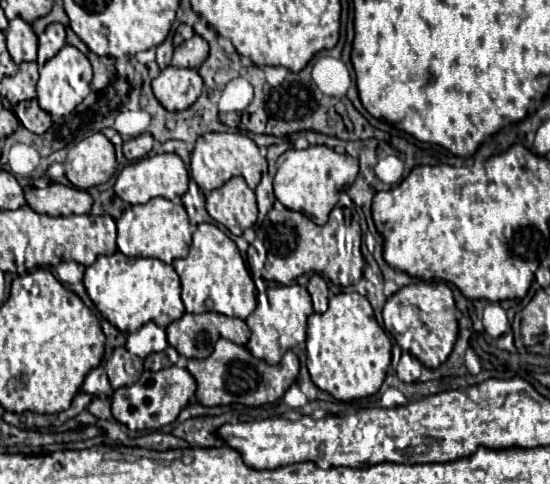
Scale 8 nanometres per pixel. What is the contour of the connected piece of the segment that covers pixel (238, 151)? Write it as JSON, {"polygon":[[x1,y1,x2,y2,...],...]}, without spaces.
{"polygon":[[205,133,197,139,191,153,191,177,203,191,213,191,237,175,243,177,251,189,255,189,261,181,261,171,263,157,259,147,243,133]]}

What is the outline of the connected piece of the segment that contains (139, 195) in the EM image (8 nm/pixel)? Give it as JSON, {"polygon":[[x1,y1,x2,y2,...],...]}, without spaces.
{"polygon":[[161,153,161,155,145,157,145,159,139,159,139,161,127,165,115,181,115,193,123,201,133,203,133,205,147,203,153,197,165,197,165,199,177,203,177,201,181,201,181,195,187,191,187,183,189,183,189,173,187,173,181,157,175,153]]}

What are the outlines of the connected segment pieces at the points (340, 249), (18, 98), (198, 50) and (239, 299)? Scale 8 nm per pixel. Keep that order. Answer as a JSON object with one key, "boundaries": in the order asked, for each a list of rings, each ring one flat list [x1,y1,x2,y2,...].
{"boundaries":[[[281,203,267,213,257,237,267,247,267,263,261,272,265,279,289,285,303,273,315,271,333,284,347,287,363,276,366,264,361,253,362,231,354,208,335,206,325,225,315,225,307,215,291,211]],[[31,61,31,63,21,63,17,75,5,77,5,79,1,81,5,99,7,99,11,105,17,105,17,103,21,103,21,101,33,99,33,97,35,97,37,79,39,79,37,63,35,63,35,61]],[[193,35,189,41,185,41,179,47,175,47,171,65,197,69,207,59,207,53,209,53,209,43,203,37]],[[211,223,197,225,189,255,185,259,175,259,173,269,181,279,181,287,183,287,181,299,185,303,187,313,215,311,227,317,247,319,257,307,259,292,254,279,259,278,251,275,237,245,217,225,211,225]]]}

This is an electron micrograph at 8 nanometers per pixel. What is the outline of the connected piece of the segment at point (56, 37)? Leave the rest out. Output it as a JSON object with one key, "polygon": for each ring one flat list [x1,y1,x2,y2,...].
{"polygon":[[59,23,47,25,45,33,39,37,39,55,37,55,39,67,43,67,45,61,49,61,53,55,57,55,57,51,63,45,65,45,65,27]]}

